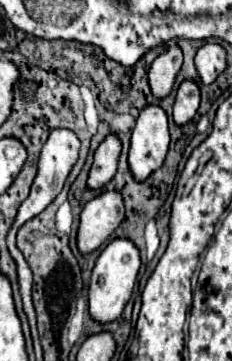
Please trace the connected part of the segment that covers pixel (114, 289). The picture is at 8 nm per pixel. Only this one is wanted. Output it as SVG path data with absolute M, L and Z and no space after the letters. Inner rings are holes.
M116 238L102 250L102 254L98 256L94 264L90 286L88 286L88 306L90 306L90 316L94 322L108 324L120 318L126 302L132 296L138 270L140 270L140 254L138 254L138 248L130 240Z

